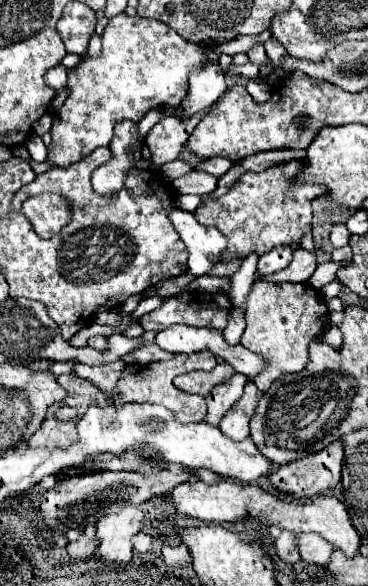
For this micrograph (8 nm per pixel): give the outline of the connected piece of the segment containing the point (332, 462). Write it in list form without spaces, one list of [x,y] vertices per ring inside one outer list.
[[[331,442],[327,448],[291,464],[279,466],[271,474],[271,482],[277,490],[295,496],[313,496],[327,492],[341,482],[343,444]]]

